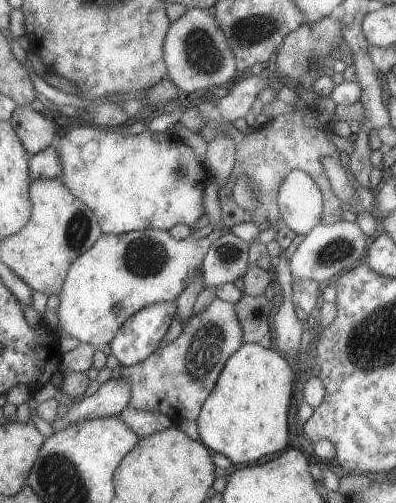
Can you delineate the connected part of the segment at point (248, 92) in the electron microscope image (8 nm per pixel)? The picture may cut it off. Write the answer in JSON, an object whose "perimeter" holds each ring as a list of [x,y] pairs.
{"perimeter":[[[264,75],[250,76],[232,87],[226,96],[215,99],[218,113],[226,124],[231,124],[234,119],[244,117],[252,110],[251,105],[260,90],[266,87]]]}

